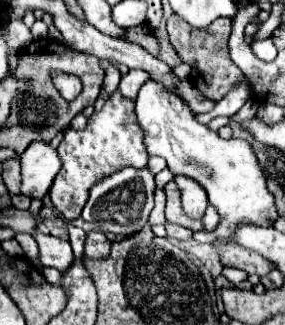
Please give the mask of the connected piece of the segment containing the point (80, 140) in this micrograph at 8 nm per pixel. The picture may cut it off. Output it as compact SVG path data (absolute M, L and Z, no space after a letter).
M115 91L101 111L95 111L87 127L83 131L67 129L61 145L57 147L57 153L61 157L61 171L55 177L51 185L51 203L53 207L67 219L73 221L81 217L81 209L87 201L89 189L105 175L111 175L123 167L145 167L147 165L147 149L143 147L143 131L139 131L139 123L135 123L135 103L121 97L119 91Z

